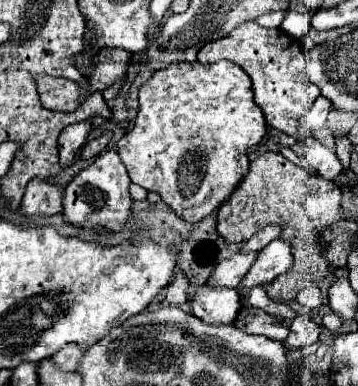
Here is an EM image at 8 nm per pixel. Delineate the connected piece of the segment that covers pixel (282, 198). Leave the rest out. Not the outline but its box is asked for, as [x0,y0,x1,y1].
[216,152,342,302]

